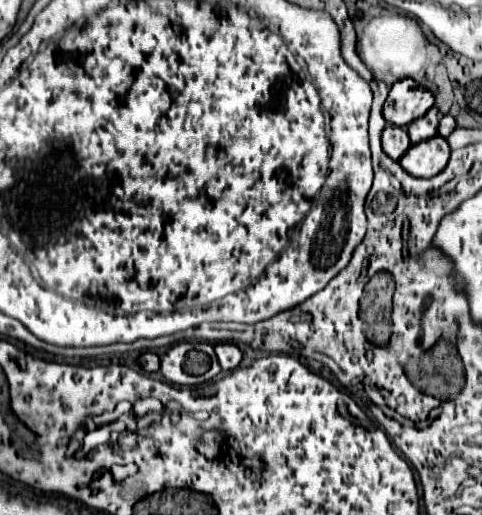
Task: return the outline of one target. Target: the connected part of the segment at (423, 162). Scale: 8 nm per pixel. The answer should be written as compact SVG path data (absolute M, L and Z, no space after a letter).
M433 136L425 142L413 144L409 152L399 160L399 164L415 178L437 176L449 160L449 144L441 136Z

